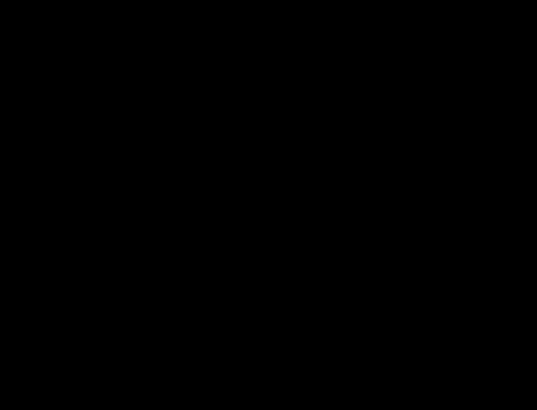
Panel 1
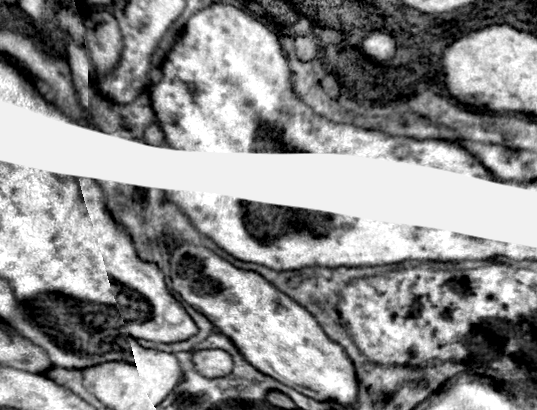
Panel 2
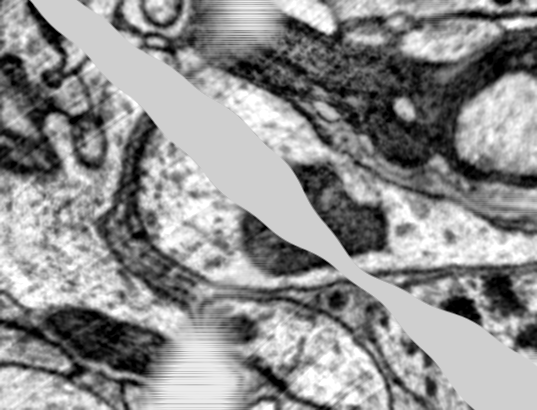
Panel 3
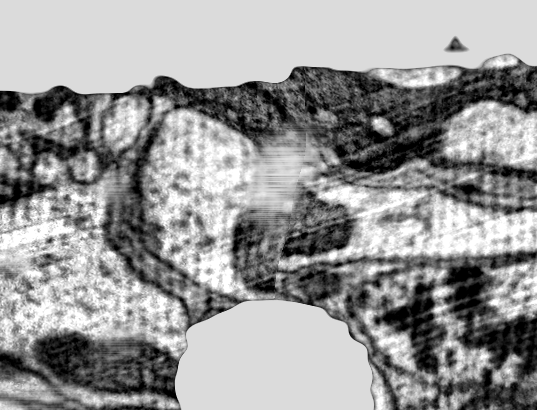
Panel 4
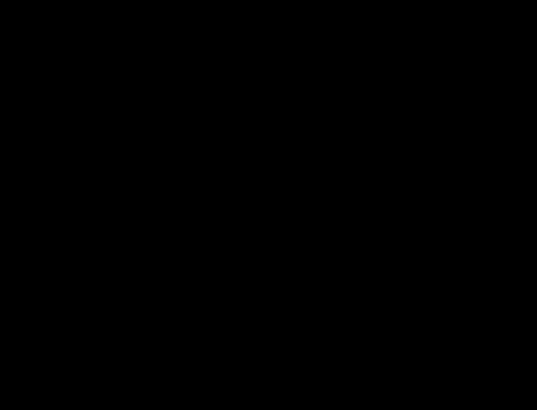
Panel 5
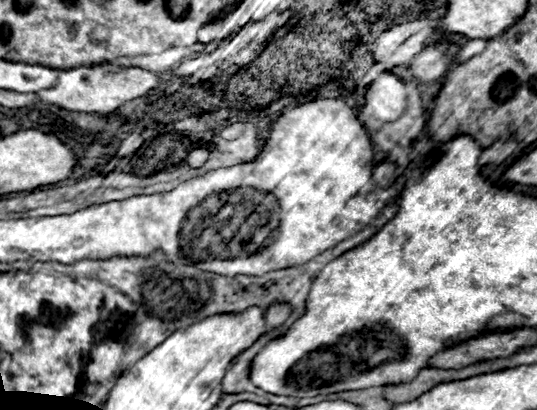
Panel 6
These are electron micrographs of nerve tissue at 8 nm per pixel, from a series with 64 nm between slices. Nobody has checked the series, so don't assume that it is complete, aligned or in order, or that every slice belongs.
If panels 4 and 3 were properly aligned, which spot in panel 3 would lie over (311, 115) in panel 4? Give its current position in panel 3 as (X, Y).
(346, 107)

